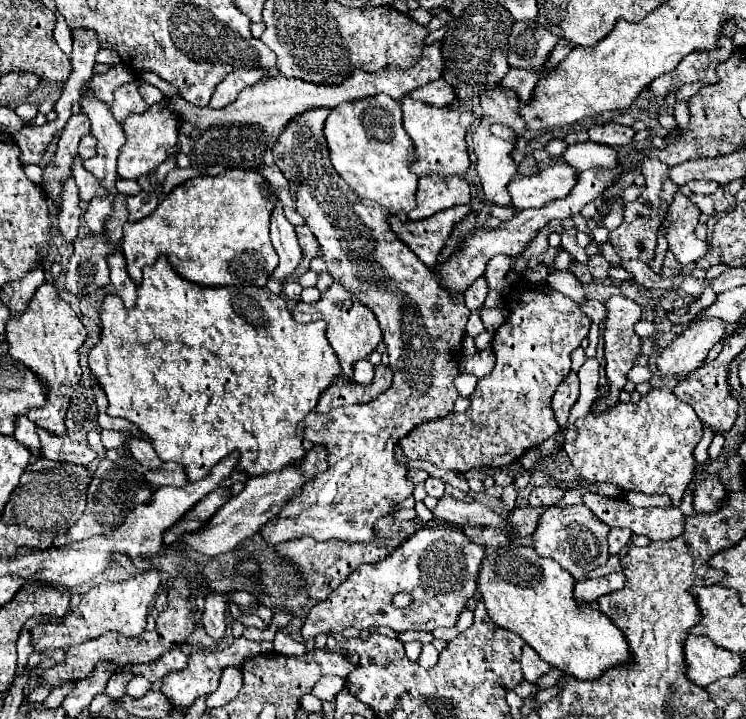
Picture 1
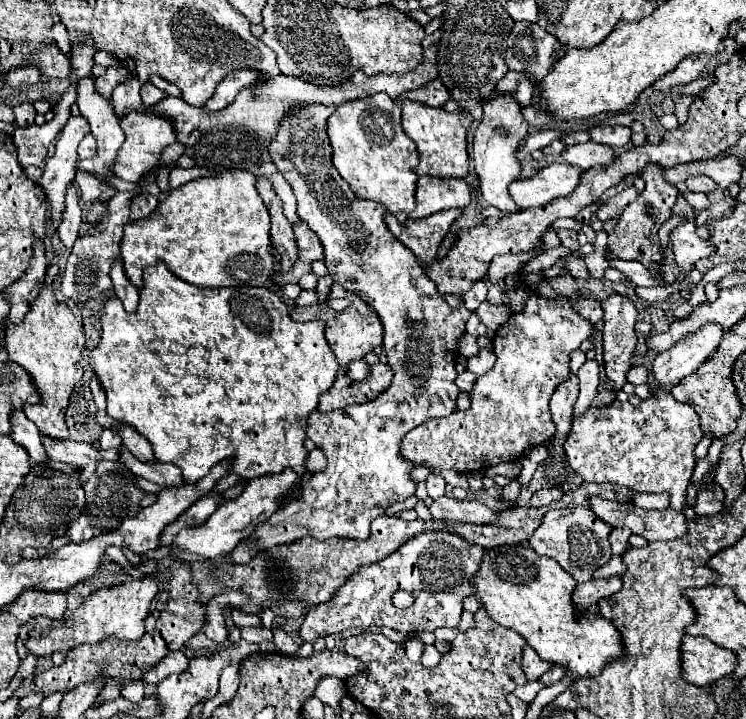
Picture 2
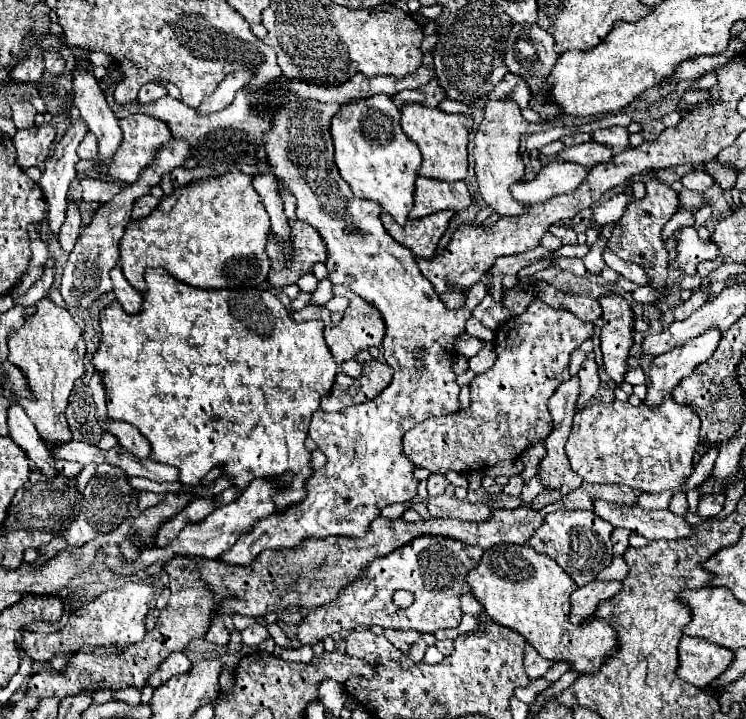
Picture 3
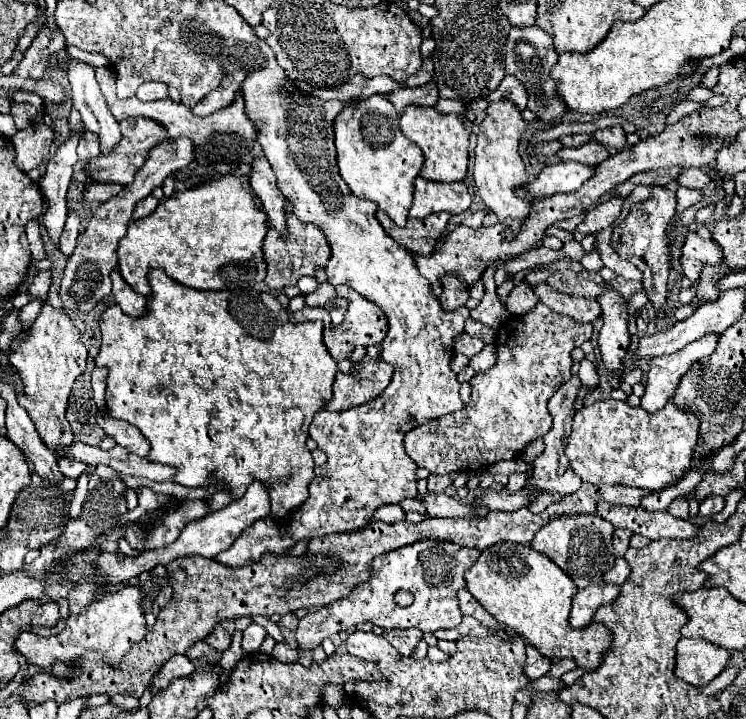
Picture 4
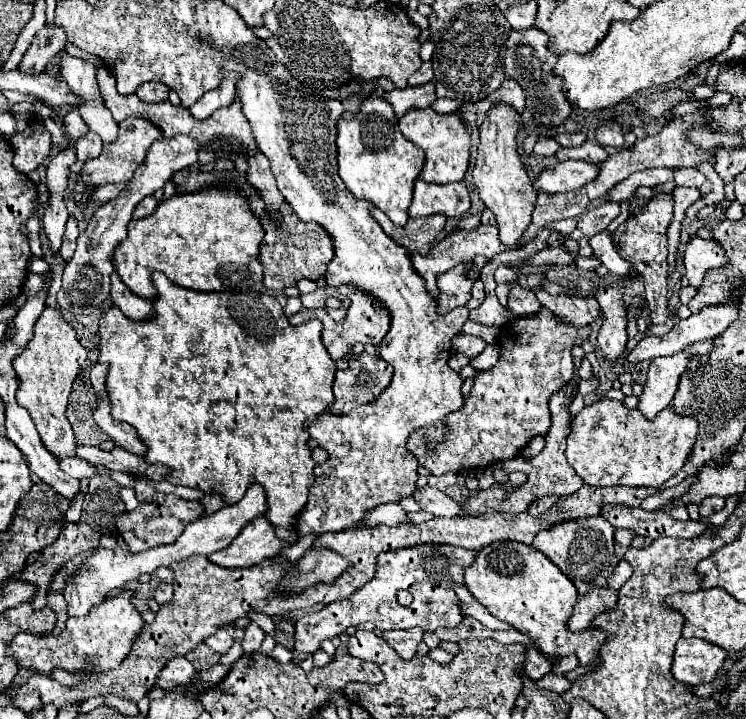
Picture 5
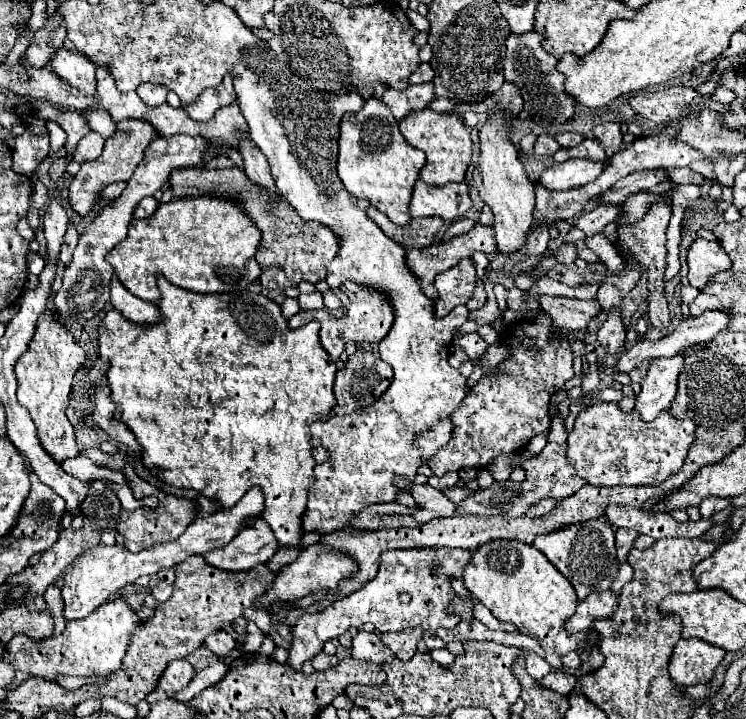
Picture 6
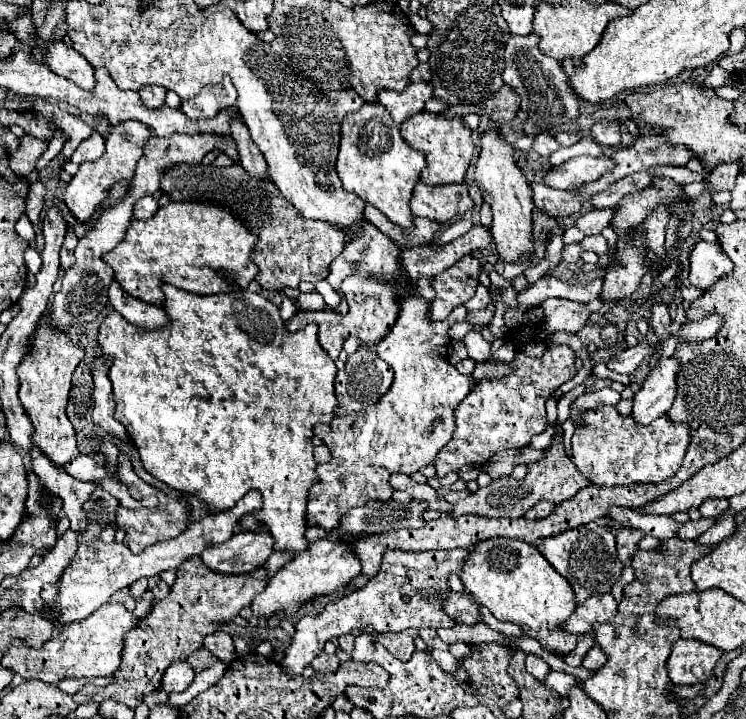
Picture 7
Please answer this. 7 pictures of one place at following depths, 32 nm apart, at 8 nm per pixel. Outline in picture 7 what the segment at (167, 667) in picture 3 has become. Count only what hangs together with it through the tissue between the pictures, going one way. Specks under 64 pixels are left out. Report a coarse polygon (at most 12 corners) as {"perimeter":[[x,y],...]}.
{"perimeter":[[174,662],[162,678],[162,690],[182,692],[194,680],[188,662]]}

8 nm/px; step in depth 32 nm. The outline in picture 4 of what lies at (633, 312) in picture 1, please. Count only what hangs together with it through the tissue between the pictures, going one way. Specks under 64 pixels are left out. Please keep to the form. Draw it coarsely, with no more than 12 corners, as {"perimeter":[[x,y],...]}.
{"perimeter":[[618,290],[596,296],[604,324],[598,346],[620,378],[630,344],[628,302]]}

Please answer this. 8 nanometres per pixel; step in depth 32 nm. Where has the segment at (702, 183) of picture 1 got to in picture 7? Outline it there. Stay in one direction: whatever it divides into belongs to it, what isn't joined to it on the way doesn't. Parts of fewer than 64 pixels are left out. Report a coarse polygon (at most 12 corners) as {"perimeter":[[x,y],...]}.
{"perimeter":[[656,166],[648,174],[670,176],[678,184],[704,180],[684,166]]}

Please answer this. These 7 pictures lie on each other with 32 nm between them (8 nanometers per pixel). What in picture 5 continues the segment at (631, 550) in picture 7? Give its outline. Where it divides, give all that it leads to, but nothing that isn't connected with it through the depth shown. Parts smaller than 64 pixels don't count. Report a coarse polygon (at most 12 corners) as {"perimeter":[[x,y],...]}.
{"perimeter":[[616,530],[616,556],[624,558],[634,530]]}

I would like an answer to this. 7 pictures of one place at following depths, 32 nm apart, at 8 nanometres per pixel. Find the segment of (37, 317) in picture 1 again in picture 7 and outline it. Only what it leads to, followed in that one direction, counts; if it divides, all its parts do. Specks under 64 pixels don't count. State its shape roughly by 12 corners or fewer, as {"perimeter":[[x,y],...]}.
{"perimeter":[[38,328],[18,366],[34,446],[58,468],[76,458],[66,416],[84,352]]}

